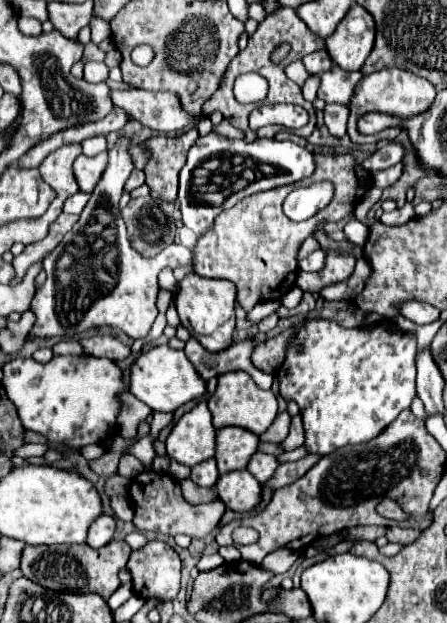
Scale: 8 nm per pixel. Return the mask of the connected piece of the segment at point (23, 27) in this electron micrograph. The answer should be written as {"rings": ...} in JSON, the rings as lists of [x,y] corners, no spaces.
{"rings":[[[20,17],[20,19],[18,19],[18,29],[20,29],[20,33],[24,33],[24,35],[36,37],[36,35],[42,33],[42,23],[40,23],[38,19],[34,19],[34,17]]]}

